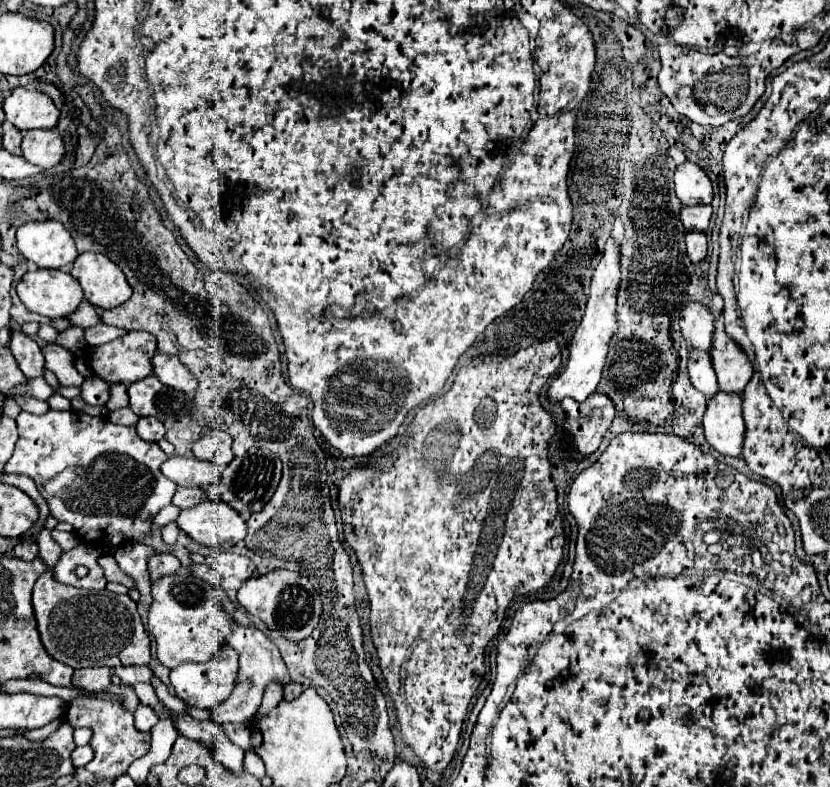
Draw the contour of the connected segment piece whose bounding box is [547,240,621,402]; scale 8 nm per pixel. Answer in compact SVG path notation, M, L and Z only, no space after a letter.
M609 240L605 246L605 254L603 254L599 266L595 268L595 274L591 280L591 294L589 294L583 322L579 324L579 328L569 344L567 364L563 366L559 376L555 376L551 380L551 384L547 388L547 400L561 402L563 398L569 396L575 402L585 402L587 396L595 392L607 352L609 352L609 342L615 336L615 296L617 296L617 288L619 288L619 278L621 278L619 250L615 248L613 240Z

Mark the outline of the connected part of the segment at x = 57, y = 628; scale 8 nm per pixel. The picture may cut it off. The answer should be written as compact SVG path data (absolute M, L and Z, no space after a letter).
M49 570L35 582L31 604L47 654L73 670L87 666L115 668L149 664L149 636L141 624L137 604L129 594L65 586L55 582Z

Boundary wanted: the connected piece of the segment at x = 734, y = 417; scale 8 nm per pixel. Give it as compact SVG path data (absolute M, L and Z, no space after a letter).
M717 392L715 398L707 402L703 416L707 442L725 456L741 456L745 422L741 412L741 394Z

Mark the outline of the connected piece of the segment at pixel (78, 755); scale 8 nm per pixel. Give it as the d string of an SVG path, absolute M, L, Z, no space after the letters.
M81 746L81 748L77 748L71 756L73 756L73 766L75 766L75 768L81 768L81 766L85 766L85 764L91 762L93 750L91 750L89 746Z

